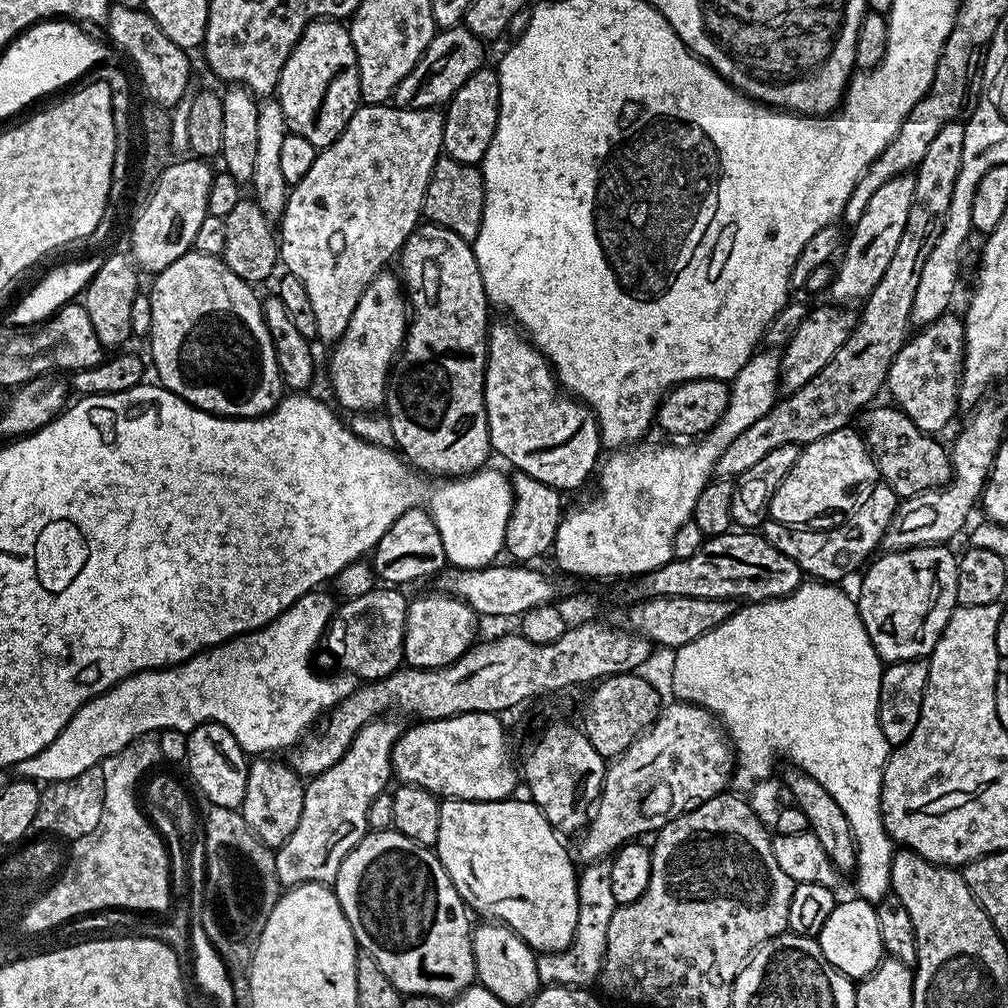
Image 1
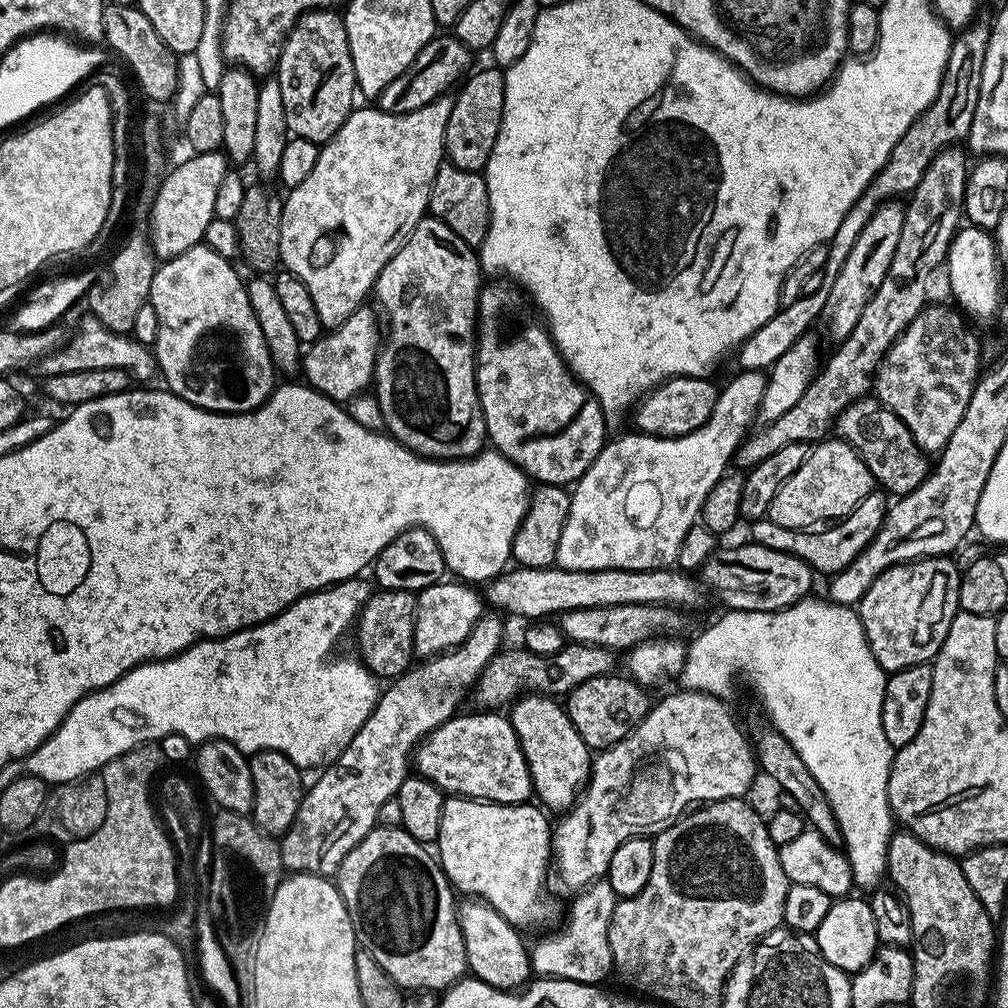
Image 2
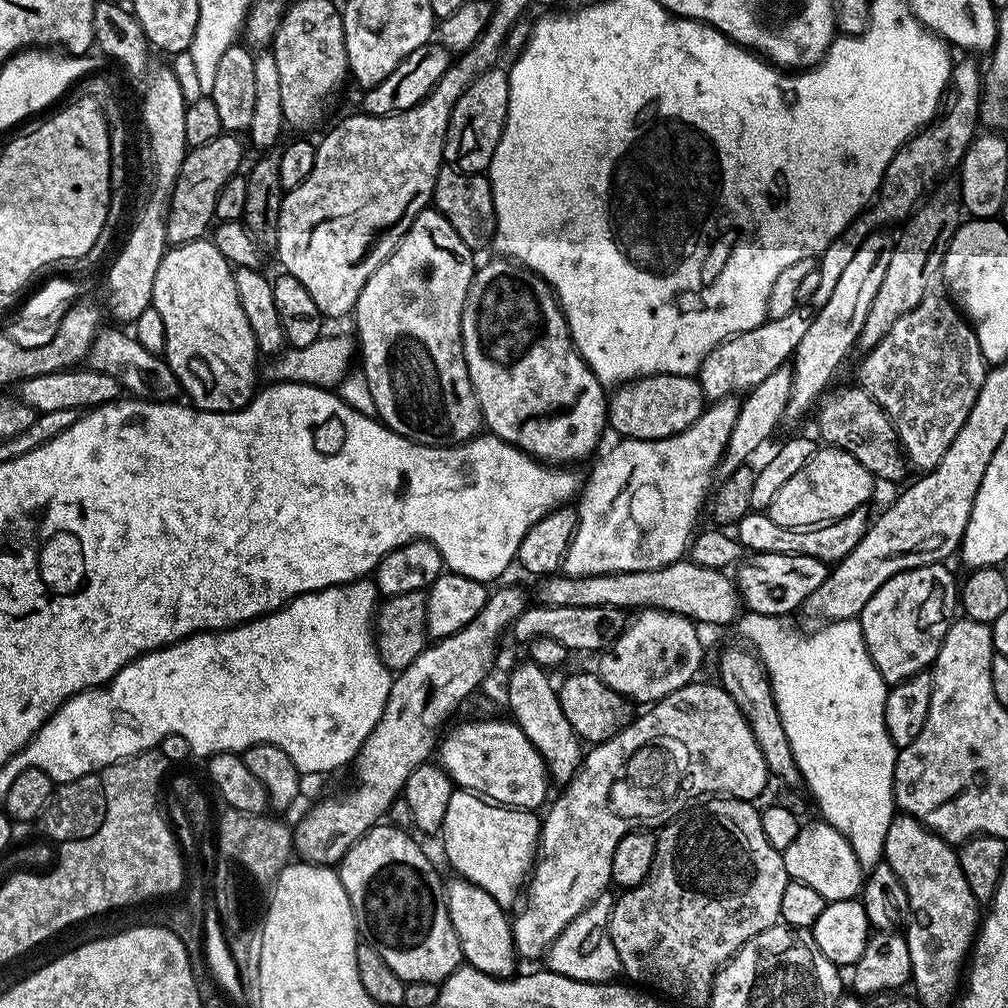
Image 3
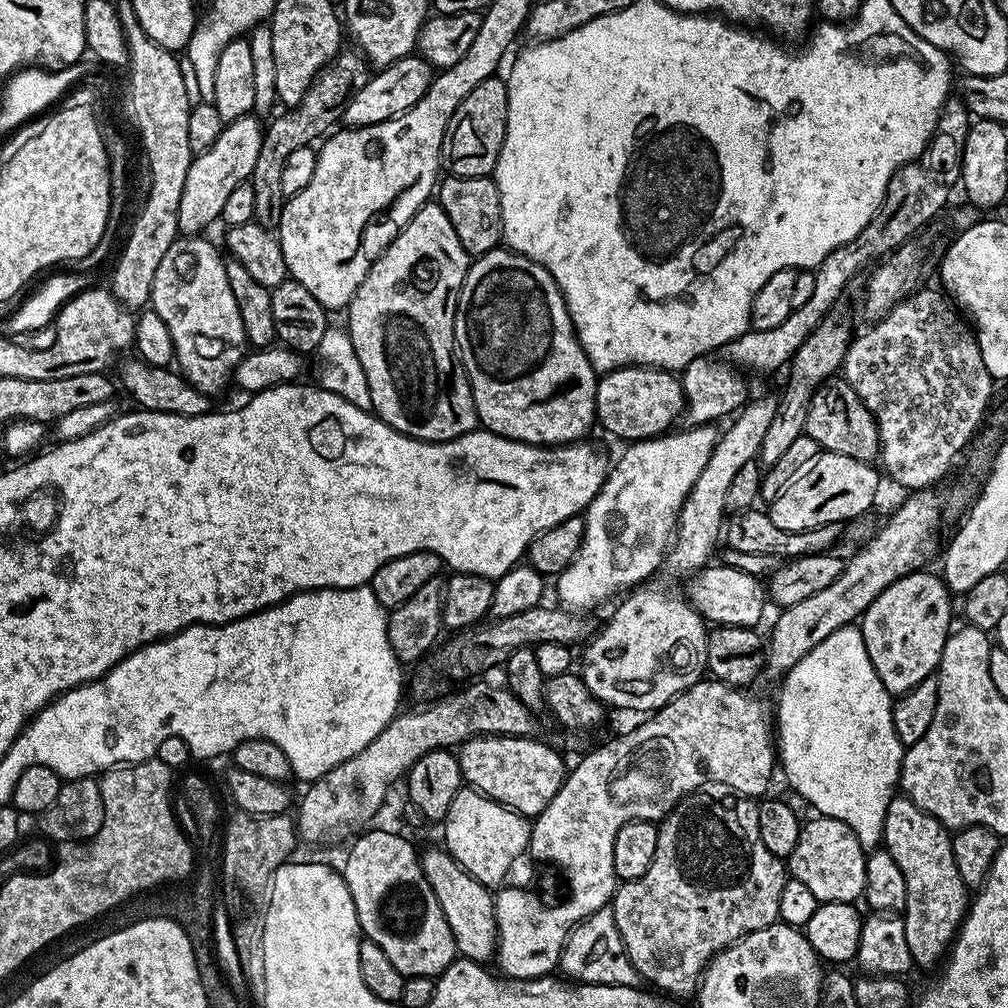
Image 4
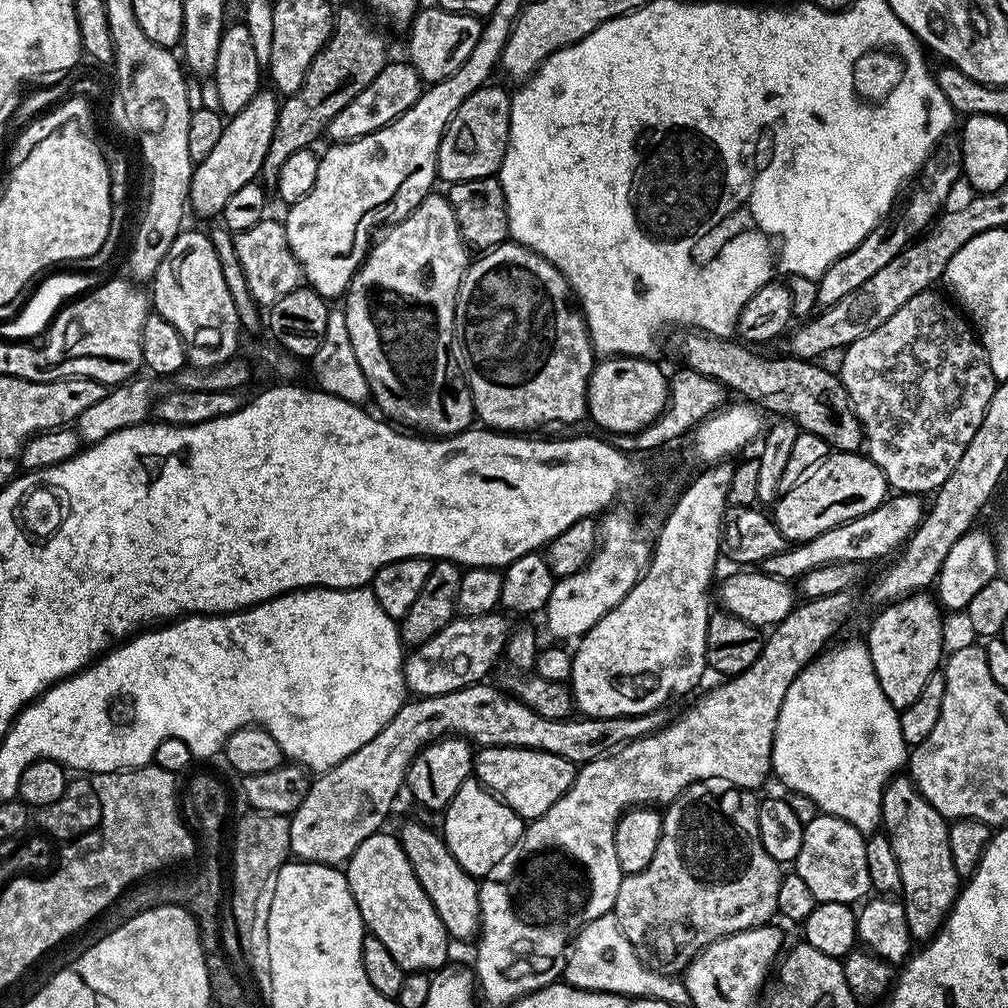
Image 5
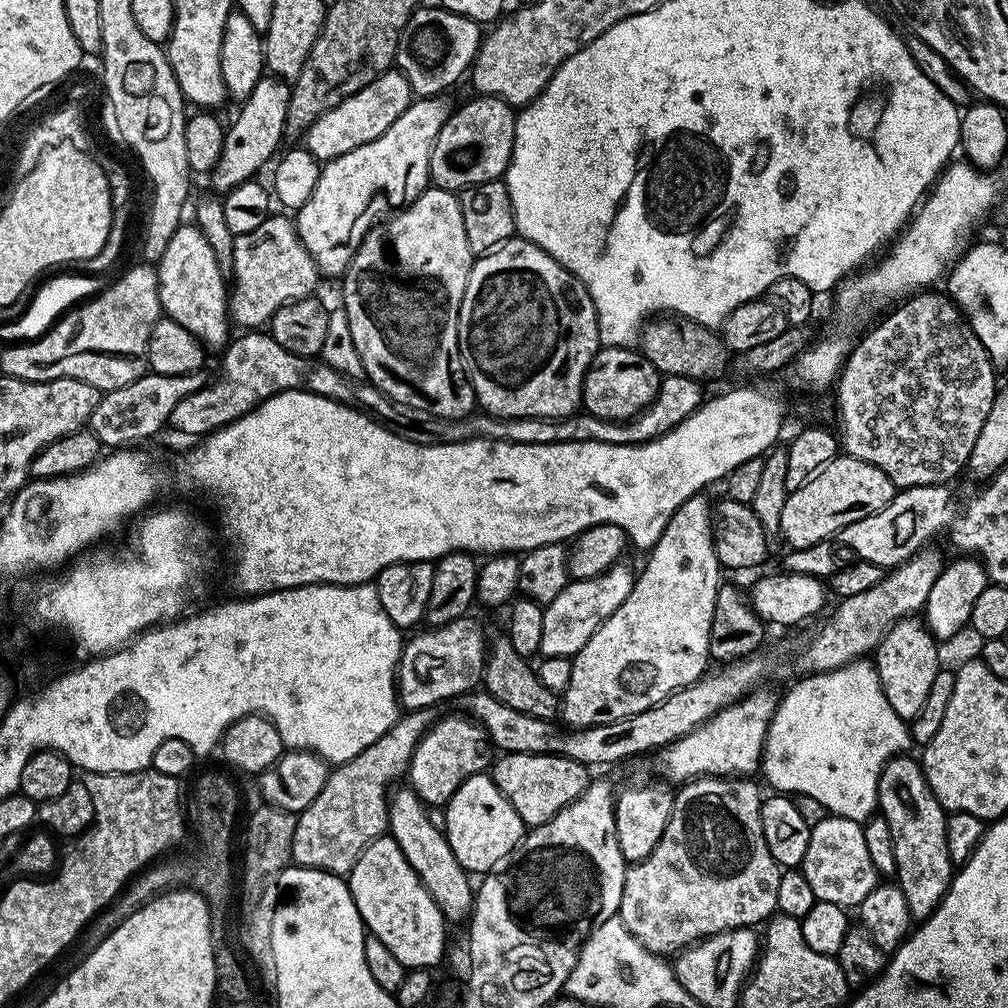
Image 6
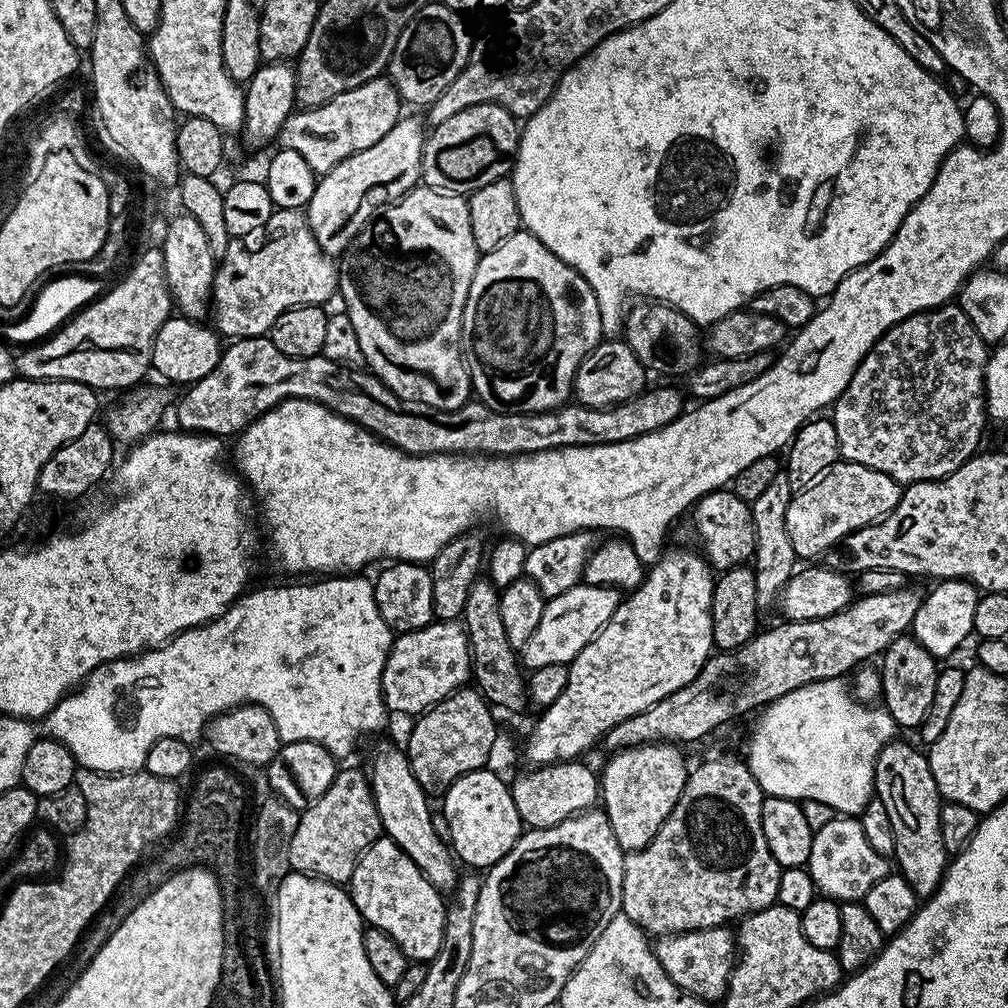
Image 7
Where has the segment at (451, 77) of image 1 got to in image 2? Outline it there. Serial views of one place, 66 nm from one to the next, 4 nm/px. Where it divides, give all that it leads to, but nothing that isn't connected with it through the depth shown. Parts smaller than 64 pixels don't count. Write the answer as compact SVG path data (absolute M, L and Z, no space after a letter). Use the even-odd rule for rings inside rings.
M456 35L433 36L429 44L422 46L418 58L414 58L412 65L402 74L398 74L398 78L394 78L394 82L390 82L386 90L382 90L378 97L378 107L390 114L406 114L434 102L449 91L448 87L451 84L459 85L465 79L472 56L473 53Z

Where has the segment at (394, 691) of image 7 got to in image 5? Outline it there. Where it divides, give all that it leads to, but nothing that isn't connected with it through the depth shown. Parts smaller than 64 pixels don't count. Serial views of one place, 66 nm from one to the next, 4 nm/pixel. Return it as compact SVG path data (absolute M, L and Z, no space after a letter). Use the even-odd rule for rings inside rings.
M500 610L481 616L464 614L438 630L438 634L430 638L430 642L422 642L422 646L411 649L404 661L404 683L407 691L417 697L437 696L481 683L487 677L484 675L505 655L510 633L507 618L509 619Z

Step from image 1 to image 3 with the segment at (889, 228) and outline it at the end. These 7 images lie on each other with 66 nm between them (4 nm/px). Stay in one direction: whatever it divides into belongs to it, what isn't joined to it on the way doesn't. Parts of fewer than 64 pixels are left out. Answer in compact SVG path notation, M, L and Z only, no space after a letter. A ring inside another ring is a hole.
M884 230L871 232L864 239L854 258L850 258L850 263L842 270L826 306L816 309L816 317L810 322L810 330L806 330L802 342L798 342L796 355L790 361L792 385L790 402L786 402L784 411L785 421L800 420L811 406L813 409L825 393L824 387L835 378L836 371L851 354L852 347L855 349L859 345L862 322L866 322L866 314L870 314L870 306L874 302L874 294L878 294L878 286L882 286L882 278L886 278L886 266L890 266L894 240L888 234Z

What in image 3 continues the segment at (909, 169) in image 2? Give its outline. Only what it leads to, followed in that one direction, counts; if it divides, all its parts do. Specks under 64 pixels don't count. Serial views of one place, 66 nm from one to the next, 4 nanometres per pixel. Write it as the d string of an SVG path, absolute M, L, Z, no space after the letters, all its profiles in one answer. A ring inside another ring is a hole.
M975 59L956 60L952 66L952 75L944 96L940 100L935 116L930 123L924 125L908 143L901 146L890 158L880 183L880 191L861 211L860 215L848 225L840 237L832 241L831 246L818 257L818 290L814 290L811 306L797 306L782 318L767 319L763 324L754 326L754 330L746 330L724 340L717 348L712 348L700 364L698 379L709 401L726 400L737 394L747 393L762 378L774 374L774 370L785 367L796 355L798 342L802 342L806 330L810 330L810 322L816 317L816 309L826 306L834 286L842 274L842 270L850 258L862 246L862 242L871 232L887 229L887 224L899 225L920 207L929 195L930 189L937 182L943 181L948 171L959 169L960 160L978 132L980 115L980 98L982 95L982 68L975 64Z

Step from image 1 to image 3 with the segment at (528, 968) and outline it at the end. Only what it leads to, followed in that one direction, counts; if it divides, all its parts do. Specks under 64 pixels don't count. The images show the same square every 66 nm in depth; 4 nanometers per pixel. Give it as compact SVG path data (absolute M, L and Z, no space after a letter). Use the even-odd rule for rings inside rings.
M459 878L447 881L444 901L450 914L450 922L454 926L454 934L458 934L461 957L466 961L467 967L476 968L487 976L511 977L517 971L518 957L512 942L512 925L509 917L504 917L505 905L490 898L490 894L486 894L486 890L476 884Z

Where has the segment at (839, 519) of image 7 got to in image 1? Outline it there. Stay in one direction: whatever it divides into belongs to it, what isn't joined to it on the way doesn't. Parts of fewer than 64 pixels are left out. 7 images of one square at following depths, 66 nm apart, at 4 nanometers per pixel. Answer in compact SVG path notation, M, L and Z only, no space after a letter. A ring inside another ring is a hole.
M852 426L839 428L834 430L834 434L826 434L822 438L801 447L798 462L794 462L790 474L786 474L782 478L782 482L770 498L768 514L771 519L793 526L811 525L816 522L812 520L826 515L827 512L844 512L843 514L848 514L855 509L857 504L865 500L870 494L870 490L874 490L874 486L879 480L880 472L876 468L876 460L868 451L863 435Z

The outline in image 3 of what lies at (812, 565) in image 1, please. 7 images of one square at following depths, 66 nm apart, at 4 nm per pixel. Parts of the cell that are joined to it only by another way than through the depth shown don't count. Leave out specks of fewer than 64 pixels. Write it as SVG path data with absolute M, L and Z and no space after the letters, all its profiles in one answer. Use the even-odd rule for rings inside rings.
M862 507L842 518L829 520L827 524L818 524L814 528L778 526L778 522L770 519L767 512L751 511L741 518L739 524L735 525L734 535L741 546L752 554L758 552L762 554L806 554L810 558L818 558L826 565L834 566L842 558L846 558L846 554L850 554L850 550L854 550L858 542L862 542L870 523L868 511L867 507Z

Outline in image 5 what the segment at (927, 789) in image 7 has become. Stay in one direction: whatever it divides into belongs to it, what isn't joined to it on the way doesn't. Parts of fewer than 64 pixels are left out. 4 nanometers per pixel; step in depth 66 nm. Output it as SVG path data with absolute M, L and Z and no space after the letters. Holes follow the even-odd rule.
M897 774L889 780L884 788L884 797L880 807L880 818L883 831L893 847L894 858L897 859L898 871L901 875L901 886L904 909L906 910L906 926L910 926L913 941L927 942L936 935L936 931L948 919L948 911L960 894L962 878L954 870L954 862L950 859L950 842L948 841L949 821L945 820L911 782L907 775Z

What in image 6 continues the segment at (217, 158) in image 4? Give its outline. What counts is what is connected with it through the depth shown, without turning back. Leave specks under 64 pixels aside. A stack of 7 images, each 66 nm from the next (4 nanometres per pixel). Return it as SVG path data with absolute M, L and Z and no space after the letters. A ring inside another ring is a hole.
M266 74L254 86L250 98L246 98L240 105L240 113L233 124L227 125L224 133L222 154L218 158L215 168L210 173L210 179L217 193L226 194L231 188L237 188L257 175L256 171L277 155L281 147L280 139L285 139L286 114L290 106L291 87L285 81Z

